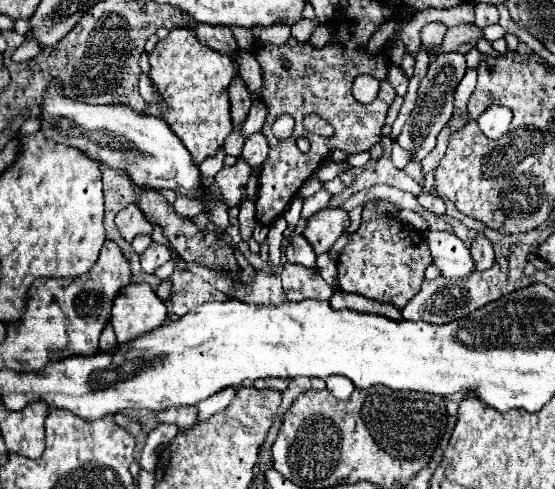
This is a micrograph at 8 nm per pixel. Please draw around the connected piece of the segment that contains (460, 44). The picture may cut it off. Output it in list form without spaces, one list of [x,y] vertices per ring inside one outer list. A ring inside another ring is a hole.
[[[455,26],[455,28],[449,28],[445,38],[443,38],[443,44],[431,54],[437,56],[441,52],[451,52],[451,50],[457,50],[459,54],[467,54],[471,48],[477,46],[477,40],[483,36],[483,30],[477,28],[477,26]]]

